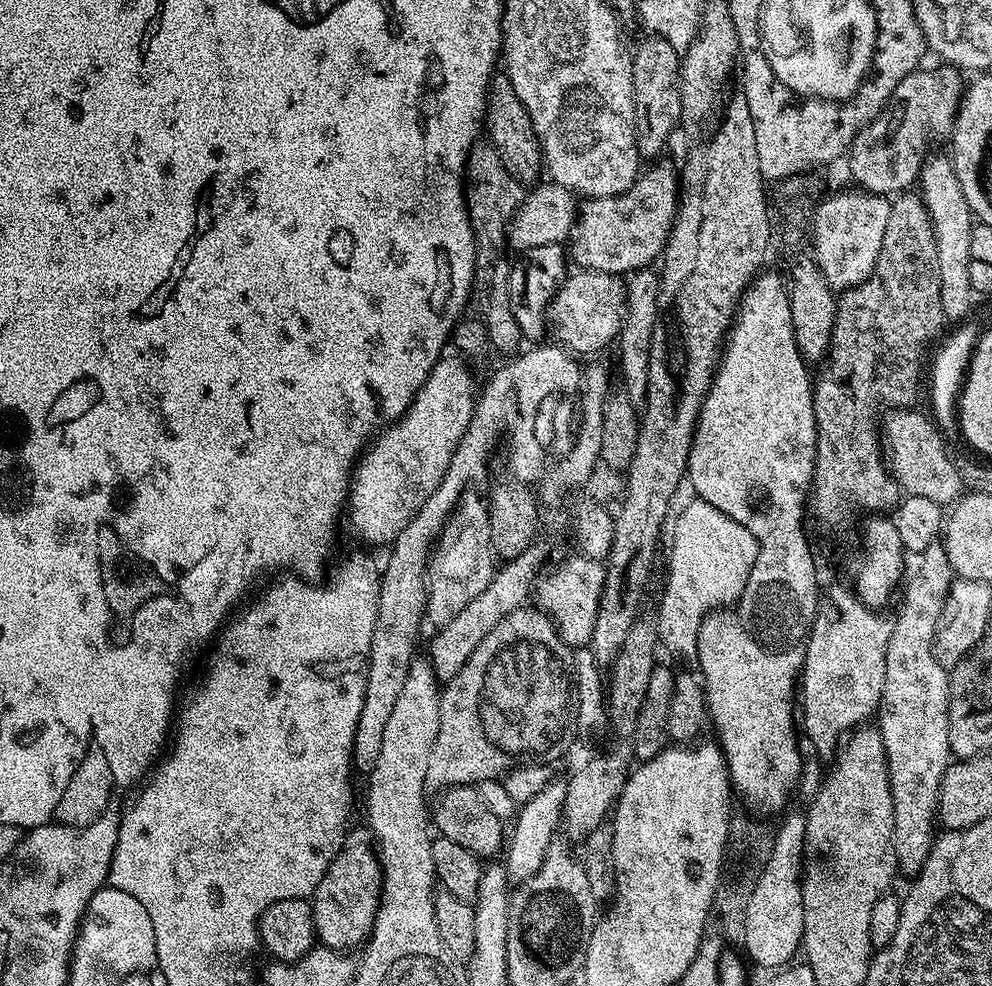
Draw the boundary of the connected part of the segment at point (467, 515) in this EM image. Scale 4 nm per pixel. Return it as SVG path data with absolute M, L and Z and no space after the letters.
M466 490L456 503L456 509L448 515L448 521L441 528L431 552L428 553L428 570L426 583L428 585L428 607L426 620L432 626L443 626L450 622L482 590L486 590L495 575L498 564L494 559L492 543L490 542L490 518L485 497L480 497L476 490Z

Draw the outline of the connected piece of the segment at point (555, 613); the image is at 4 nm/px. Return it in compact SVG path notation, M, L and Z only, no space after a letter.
M581 554L568 556L561 564L547 569L539 577L534 587L534 600L540 611L547 612L556 626L556 632L575 650L591 645L594 634L594 622L598 614L598 602L604 589L605 565L599 560Z

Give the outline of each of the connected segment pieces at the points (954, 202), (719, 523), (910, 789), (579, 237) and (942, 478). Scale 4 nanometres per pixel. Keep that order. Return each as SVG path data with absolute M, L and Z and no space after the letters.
M929 155L925 160L918 181L918 195L924 201L926 210L932 219L932 229L938 250L938 278L942 286L942 310L949 321L967 321L973 314L970 270L973 262L970 254L970 238L974 227L974 217L966 202L966 194L962 194L962 186L958 182L958 174L952 165L951 155Z
M699 498L692 501L680 512L676 520L676 529L672 532L672 553L668 556L668 581L664 584L664 597L660 600L660 609L654 613L656 629L660 635L659 643L664 644L672 652L681 652L691 657L696 650L696 635L704 617L713 610L735 605L740 599L742 590L750 578L750 570L754 570L754 562L758 558L760 543L734 518L730 518L722 510L718 510L710 502Z
M935 542L926 546L924 552L919 553L918 560L920 565L916 568L916 573L907 577L906 583L902 588L902 596L904 592L904 605L900 608L900 613L895 613L892 622L892 633L890 634L890 646L886 646L886 686L882 690L882 702L878 713L878 727L882 734L882 742L886 750L886 762L888 763L888 773L890 774L890 794L894 798L894 846L896 847L896 863L899 871L908 875L908 878L915 877L917 872L922 870L922 866L926 862L926 858L932 849L932 841L938 832L938 817L936 815L936 807L938 806L938 790L942 778L946 774L950 761L953 759L952 747L948 741L948 699L950 698L950 690L948 682L950 679L949 669L940 665L936 657L936 632L940 629L940 622L944 615L944 603L948 601L948 591L954 579L954 573L950 566L950 558L946 554L943 543Z
M656 164L649 172L648 169L641 171L636 183L621 196L585 199L579 205L576 226L570 237L571 263L580 270L608 272L612 276L655 265L655 260L657 263L663 257L672 227L676 225L681 191L677 169L675 172L668 164Z
M893 411L883 425L890 471L896 477L896 485L901 493L928 498L941 506L955 505L966 488L964 481L960 479L957 461L952 461L952 456L944 445L945 433L927 415L924 417L916 411Z

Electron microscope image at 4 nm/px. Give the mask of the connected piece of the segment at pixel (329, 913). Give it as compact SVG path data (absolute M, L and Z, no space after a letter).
M364 830L354 832L345 839L344 845L330 862L326 874L320 879L316 891L310 897L312 927L319 943L326 948L352 950L356 943L359 945L371 933L372 924L376 921L376 914L380 909L380 889L382 887L380 860L376 857L376 849L369 833Z

